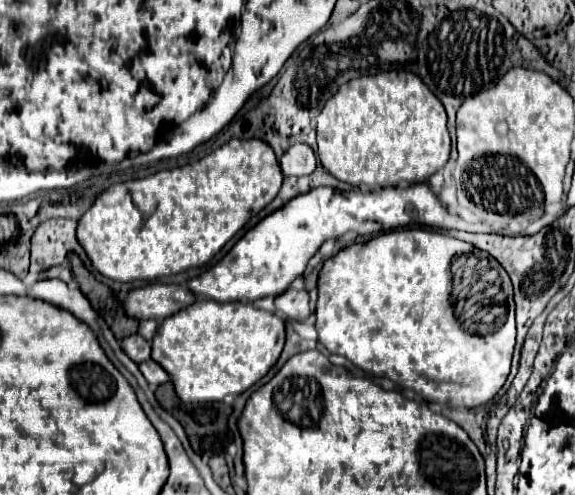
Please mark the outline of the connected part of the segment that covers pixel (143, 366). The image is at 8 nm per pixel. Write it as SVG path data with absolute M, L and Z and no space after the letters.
M152 359L140 363L138 369L144 375L144 379L148 381L148 385L152 385L152 389L156 389L158 385L162 385L162 383L166 383L170 379L170 375L160 365L156 365Z

